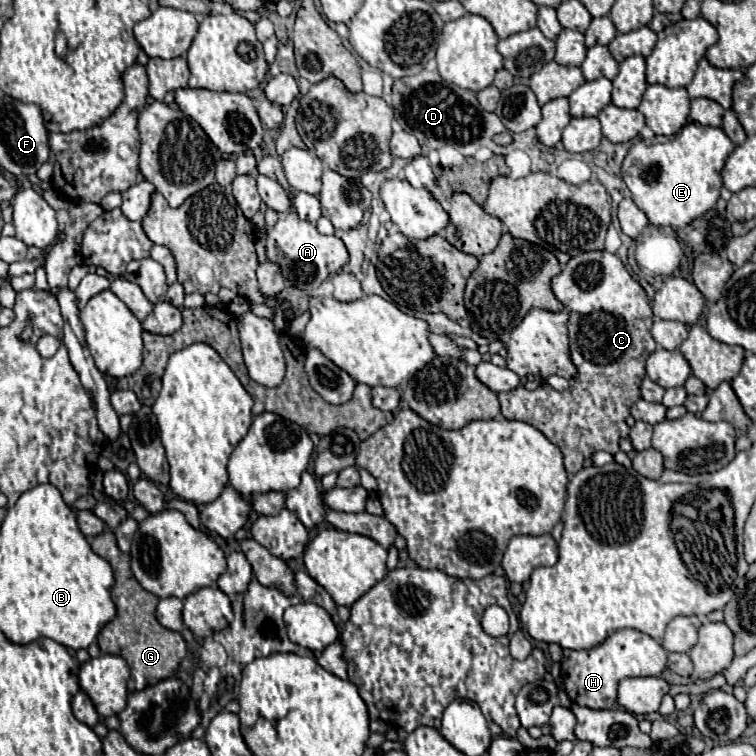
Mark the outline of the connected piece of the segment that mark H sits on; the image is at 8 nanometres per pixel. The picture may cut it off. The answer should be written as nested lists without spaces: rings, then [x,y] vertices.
[[[618,630],[604,644],[590,650],[564,650],[562,680],[564,690],[572,702],[592,710],[610,710],[616,706],[618,680],[628,676],[660,676],[666,668],[666,650],[638,630]]]

